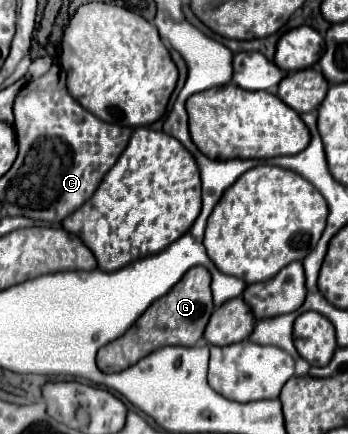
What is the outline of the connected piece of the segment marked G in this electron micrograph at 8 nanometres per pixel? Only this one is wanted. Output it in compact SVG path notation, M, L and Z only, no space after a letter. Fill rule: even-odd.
M194 266L182 276L182 280L166 296L158 298L124 336L98 350L98 358L96 358L98 368L102 372L120 372L162 346L172 346L172 344L194 346L202 338L206 320L210 318L212 310L214 304L210 292L210 272L202 266Z

